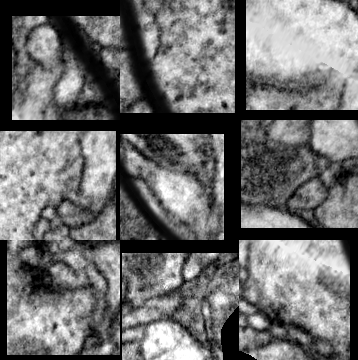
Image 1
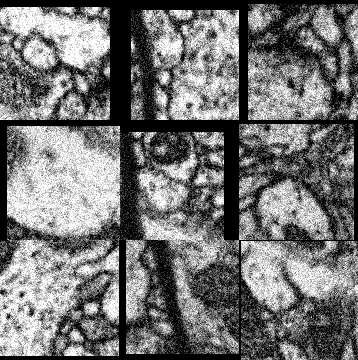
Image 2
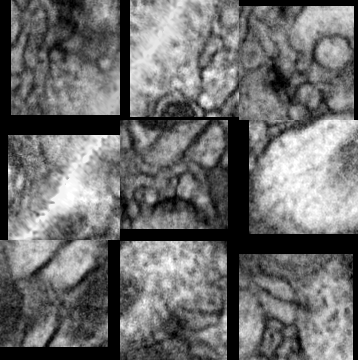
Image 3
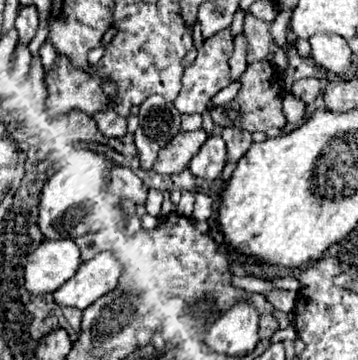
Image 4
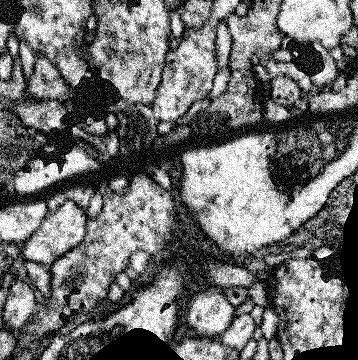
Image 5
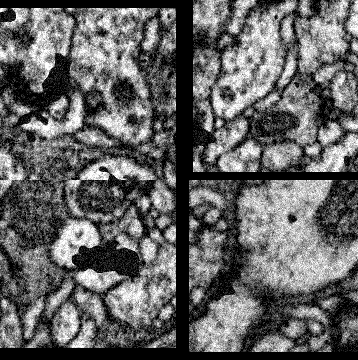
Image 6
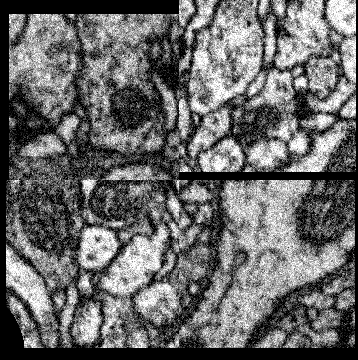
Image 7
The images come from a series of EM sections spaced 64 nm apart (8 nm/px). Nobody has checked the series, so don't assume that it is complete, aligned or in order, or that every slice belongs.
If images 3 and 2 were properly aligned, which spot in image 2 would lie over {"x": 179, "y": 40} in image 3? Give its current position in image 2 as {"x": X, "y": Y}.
{"x": 189, "y": 68}

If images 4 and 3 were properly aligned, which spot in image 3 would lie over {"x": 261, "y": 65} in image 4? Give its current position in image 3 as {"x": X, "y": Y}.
{"x": 265, "y": 69}

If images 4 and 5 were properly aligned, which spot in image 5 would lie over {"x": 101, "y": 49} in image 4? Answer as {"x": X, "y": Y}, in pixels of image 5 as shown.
{"x": 77, "y": 42}

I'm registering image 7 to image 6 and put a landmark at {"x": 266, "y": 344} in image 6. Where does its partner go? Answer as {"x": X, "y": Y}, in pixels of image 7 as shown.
{"x": 266, "y": 335}

